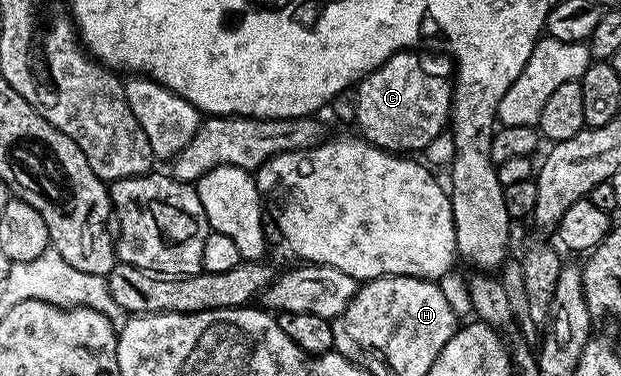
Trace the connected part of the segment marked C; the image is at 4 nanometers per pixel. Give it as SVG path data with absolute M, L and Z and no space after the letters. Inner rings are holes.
M403 51L392 55L356 86L357 132L377 149L395 155L418 155L432 139L448 129L450 107L454 104L451 58L420 54Z

